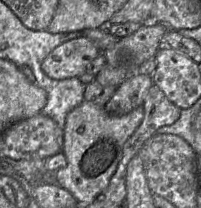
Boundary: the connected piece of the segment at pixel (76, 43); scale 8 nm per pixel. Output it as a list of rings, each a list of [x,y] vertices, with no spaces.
[[[78,37],[54,48],[44,58],[41,68],[48,77],[55,80],[78,77],[100,52],[87,37]]]

